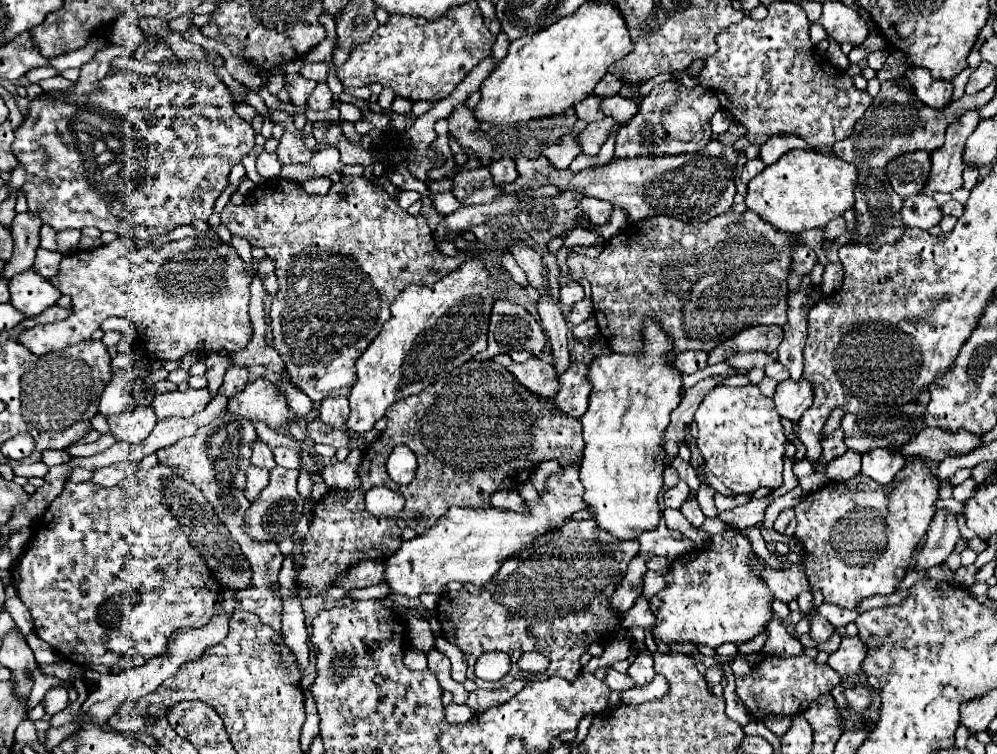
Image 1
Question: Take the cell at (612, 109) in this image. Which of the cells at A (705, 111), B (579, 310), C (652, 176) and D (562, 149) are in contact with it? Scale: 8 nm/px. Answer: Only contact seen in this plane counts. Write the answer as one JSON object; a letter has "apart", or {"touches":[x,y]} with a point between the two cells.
{"A":{"touches":[632,116]},"B":"apart","C":"apart","D":"apart"}

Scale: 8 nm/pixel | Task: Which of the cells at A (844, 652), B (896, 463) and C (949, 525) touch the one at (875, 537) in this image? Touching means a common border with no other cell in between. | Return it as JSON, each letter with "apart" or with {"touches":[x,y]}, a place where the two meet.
{"A":"apart","B":{"touches":[880,482]},"C":{"touches":[924,536]}}

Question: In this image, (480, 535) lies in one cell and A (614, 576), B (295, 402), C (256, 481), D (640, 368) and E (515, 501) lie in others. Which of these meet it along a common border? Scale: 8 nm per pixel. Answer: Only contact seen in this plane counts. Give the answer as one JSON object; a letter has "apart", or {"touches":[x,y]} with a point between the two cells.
{"A":{"touches":[523,551]},"B":"apart","C":"apart","D":{"touches":[583,487]},"E":{"touches":[510,509]}}

